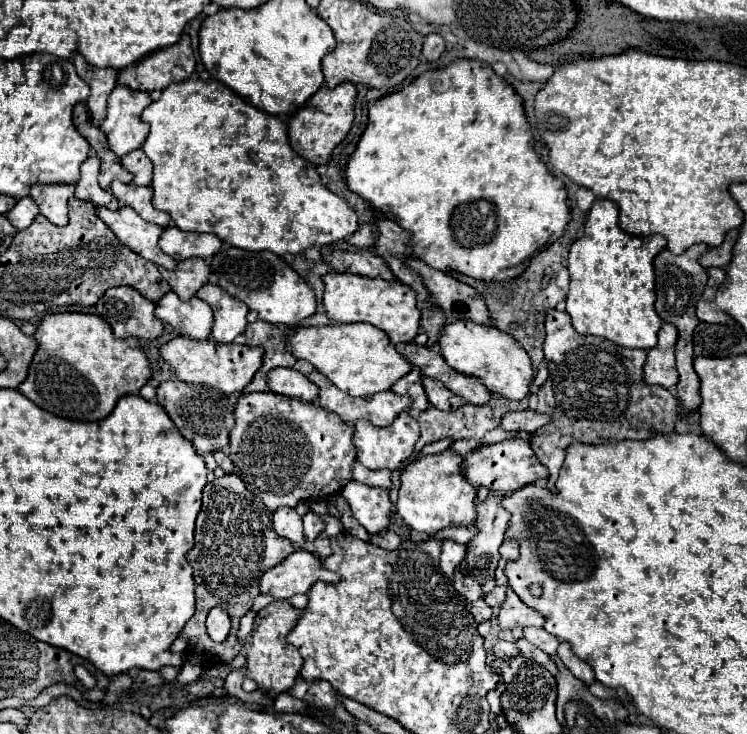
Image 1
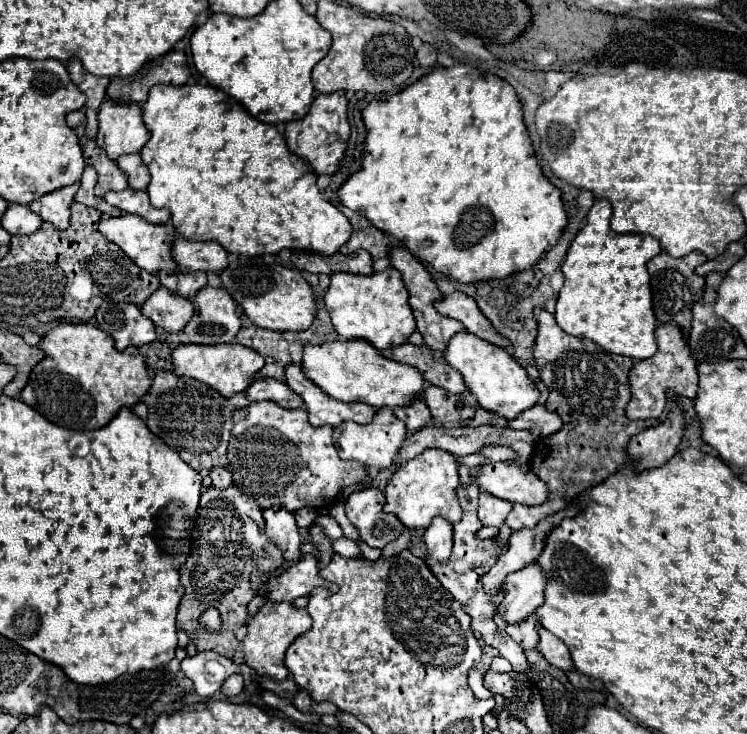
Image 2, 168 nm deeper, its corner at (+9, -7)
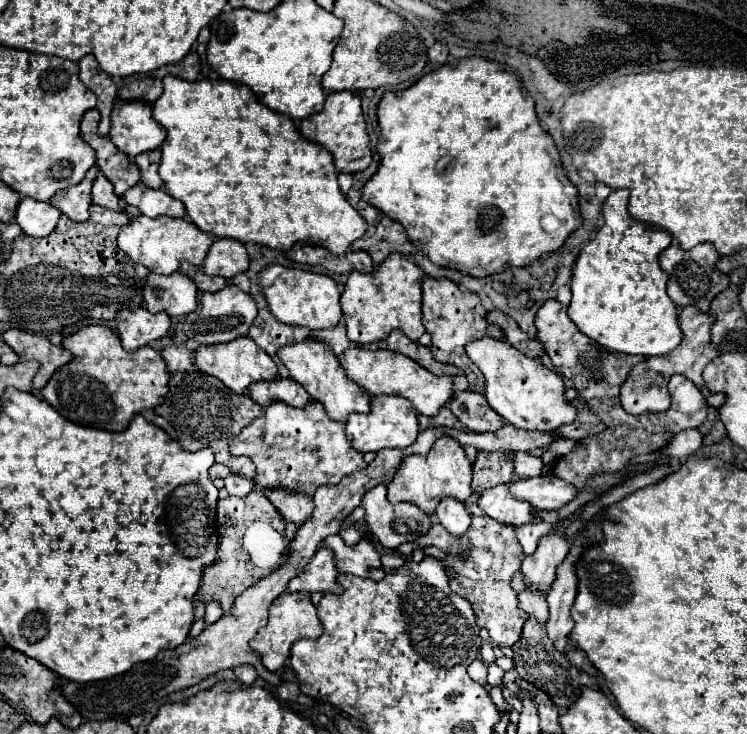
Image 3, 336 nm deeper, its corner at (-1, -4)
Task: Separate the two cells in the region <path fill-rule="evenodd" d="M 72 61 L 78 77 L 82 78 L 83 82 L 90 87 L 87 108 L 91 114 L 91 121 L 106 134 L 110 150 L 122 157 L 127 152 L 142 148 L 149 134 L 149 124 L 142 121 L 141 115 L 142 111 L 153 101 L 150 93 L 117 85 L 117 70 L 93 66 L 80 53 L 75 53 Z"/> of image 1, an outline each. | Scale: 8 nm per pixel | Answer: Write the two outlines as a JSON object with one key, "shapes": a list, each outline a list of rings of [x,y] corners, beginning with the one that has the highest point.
{"shapes":[[[[75,53],[72,61],[78,77],[82,78],[83,82],[90,87],[87,108],[91,114],[92,124],[99,127],[107,114],[109,94],[112,93],[117,85],[118,71],[114,70],[114,68],[98,68],[93,66],[80,53]]],[[[116,85],[107,100],[107,114],[99,128],[106,134],[110,150],[113,150],[119,157],[127,152],[133,152],[142,148],[146,137],[149,134],[149,124],[142,121],[142,111],[152,102],[150,93],[132,90],[126,86]]]]}

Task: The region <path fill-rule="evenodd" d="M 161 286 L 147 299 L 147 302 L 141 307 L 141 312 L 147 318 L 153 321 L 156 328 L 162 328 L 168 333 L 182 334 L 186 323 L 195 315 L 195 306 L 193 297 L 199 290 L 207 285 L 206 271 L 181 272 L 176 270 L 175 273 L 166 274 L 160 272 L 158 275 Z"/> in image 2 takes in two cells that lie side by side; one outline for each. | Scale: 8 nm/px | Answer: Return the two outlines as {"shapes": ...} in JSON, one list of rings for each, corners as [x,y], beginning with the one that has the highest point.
{"shapes":[[[[176,270],[172,274],[160,272],[157,276],[162,287],[179,297],[190,300],[193,300],[204,285],[207,285],[206,271],[181,272]]],[[[162,286],[147,299],[147,302],[141,307],[141,312],[153,321],[156,328],[161,327],[163,330],[168,331],[168,333],[174,334],[182,334],[186,323],[189,323],[189,320],[193,318],[196,313],[192,300],[179,297]]]]}

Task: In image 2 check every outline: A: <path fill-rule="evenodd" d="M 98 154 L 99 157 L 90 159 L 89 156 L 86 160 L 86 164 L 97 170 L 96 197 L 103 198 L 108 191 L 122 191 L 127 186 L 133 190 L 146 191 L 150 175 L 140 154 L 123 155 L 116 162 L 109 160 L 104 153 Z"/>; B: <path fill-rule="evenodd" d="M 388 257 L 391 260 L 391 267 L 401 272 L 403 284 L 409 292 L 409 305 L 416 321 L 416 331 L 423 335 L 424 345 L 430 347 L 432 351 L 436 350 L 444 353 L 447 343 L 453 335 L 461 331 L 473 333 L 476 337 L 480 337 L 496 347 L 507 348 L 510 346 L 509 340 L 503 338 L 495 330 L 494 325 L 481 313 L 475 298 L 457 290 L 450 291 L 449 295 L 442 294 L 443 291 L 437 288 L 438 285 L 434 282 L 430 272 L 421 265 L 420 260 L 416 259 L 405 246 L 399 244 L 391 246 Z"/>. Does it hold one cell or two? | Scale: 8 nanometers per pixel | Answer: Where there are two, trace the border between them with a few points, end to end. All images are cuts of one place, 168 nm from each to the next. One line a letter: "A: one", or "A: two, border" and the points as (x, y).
A: two, border (116, 162), (116, 165), (126, 175), (128, 185)
B: two, border (442, 295), (432, 304), (446, 317), (458, 320), (466, 330)

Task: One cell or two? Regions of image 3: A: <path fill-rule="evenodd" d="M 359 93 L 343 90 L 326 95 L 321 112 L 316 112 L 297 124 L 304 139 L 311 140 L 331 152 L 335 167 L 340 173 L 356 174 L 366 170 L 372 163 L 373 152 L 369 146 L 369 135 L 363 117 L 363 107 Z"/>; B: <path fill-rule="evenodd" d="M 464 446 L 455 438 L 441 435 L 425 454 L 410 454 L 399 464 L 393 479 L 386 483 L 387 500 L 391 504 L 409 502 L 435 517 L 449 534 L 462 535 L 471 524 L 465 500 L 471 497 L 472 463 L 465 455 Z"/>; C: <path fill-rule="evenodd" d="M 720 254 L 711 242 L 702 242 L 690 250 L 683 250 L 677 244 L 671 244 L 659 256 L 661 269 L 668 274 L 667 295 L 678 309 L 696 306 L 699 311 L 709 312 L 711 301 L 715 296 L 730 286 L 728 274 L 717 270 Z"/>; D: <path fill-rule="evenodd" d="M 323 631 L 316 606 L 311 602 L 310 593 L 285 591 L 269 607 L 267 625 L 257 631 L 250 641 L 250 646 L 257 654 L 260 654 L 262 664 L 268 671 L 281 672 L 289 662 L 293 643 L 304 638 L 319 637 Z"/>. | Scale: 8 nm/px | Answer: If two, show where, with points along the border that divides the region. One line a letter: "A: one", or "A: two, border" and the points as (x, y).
A: one
B: two, border (463, 503), (459, 499), (447, 496), (434, 509), (433, 515)
C: one
D: one

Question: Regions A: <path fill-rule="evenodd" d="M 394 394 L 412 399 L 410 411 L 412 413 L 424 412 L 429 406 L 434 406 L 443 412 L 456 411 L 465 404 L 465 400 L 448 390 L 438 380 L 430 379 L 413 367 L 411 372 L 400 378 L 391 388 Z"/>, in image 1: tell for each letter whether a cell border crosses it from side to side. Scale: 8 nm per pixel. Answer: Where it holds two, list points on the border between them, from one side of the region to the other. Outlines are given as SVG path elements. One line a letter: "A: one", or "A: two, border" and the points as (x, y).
A: two, border (422, 374), (421, 385), (431, 405)

